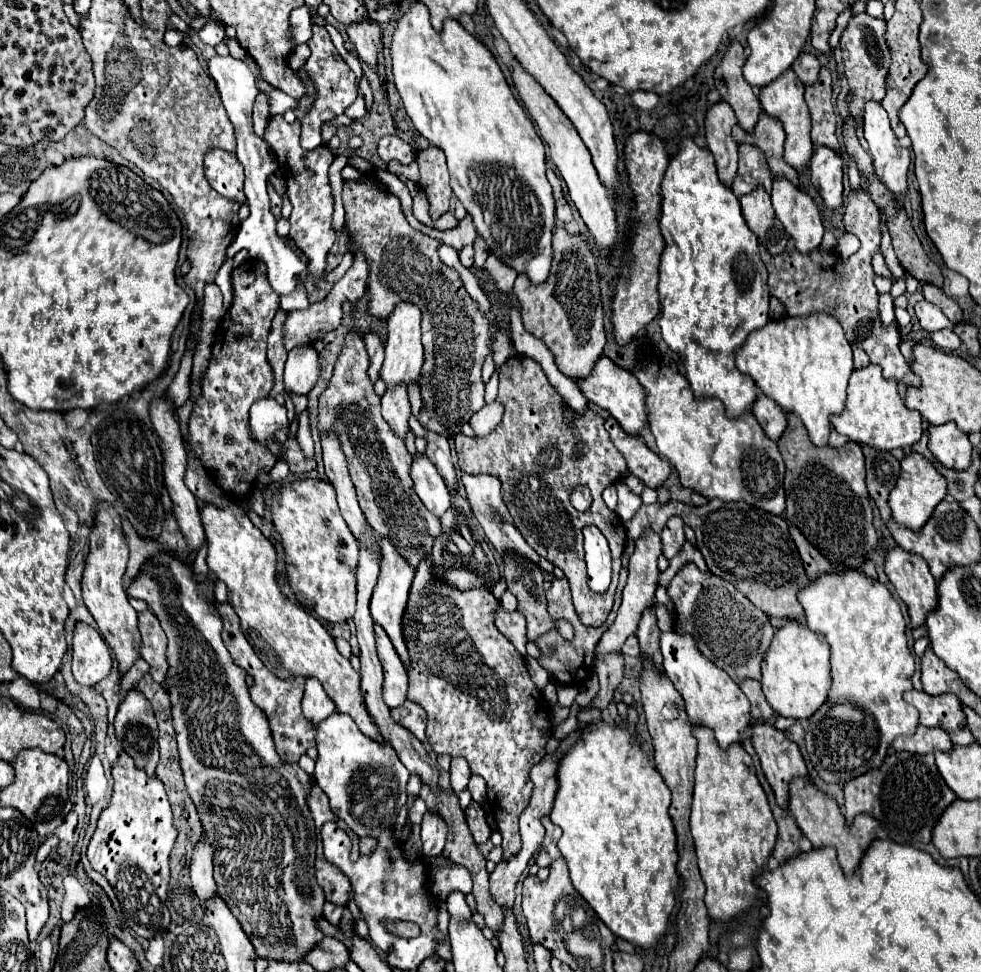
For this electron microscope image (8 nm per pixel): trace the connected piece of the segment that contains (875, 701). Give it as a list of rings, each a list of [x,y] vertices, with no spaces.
[[[843,568],[821,574],[809,586],[797,592],[797,598],[805,610],[805,622],[811,630],[823,632],[831,646],[831,692],[825,704],[809,718],[805,732],[807,754],[825,782],[845,784],[849,778],[857,778],[871,768],[881,766],[889,744],[897,736],[909,736],[919,724],[917,710],[903,700],[903,692],[911,690],[911,674],[915,672],[915,660],[907,646],[905,618],[893,594],[879,580],[867,578],[865,572]]]

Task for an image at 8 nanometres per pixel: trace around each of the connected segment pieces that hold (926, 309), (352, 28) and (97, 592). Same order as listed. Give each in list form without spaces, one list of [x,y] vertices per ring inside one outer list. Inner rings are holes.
[[[921,300],[921,302],[915,304],[915,316],[917,316],[921,328],[927,330],[927,332],[935,332],[935,330],[951,326],[949,318],[937,306],[933,306],[927,300]]]
[[[369,18],[353,22],[347,26],[347,36],[355,44],[363,62],[367,62],[375,70],[375,62],[377,62],[375,54],[377,54],[377,50],[381,50],[381,28],[379,28],[379,24],[375,24]]]
[[[99,502],[95,510],[95,526],[89,536],[89,554],[85,558],[85,570],[83,570],[83,600],[89,612],[93,614],[101,636],[109,644],[109,648],[115,652],[115,658],[119,662],[119,672],[125,674],[139,656],[139,628],[137,628],[137,612],[127,600],[125,588],[123,588],[123,574],[129,558],[129,546],[123,536],[123,524],[121,516],[109,502]]]

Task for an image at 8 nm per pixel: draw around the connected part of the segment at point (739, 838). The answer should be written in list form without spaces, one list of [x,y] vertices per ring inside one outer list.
[[[699,724],[693,726],[693,736],[697,738],[697,768],[691,836],[701,878],[707,886],[705,904],[713,920],[731,920],[751,908],[759,894],[753,878],[767,866],[765,862],[775,848],[777,824],[755,776],[753,760],[743,746],[735,742],[729,750],[721,750],[713,730]]]

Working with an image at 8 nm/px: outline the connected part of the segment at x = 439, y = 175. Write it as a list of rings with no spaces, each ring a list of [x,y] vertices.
[[[429,146],[427,150],[421,150],[417,154],[419,164],[419,186],[427,196],[429,202],[429,216],[433,220],[441,218],[449,210],[449,202],[453,196],[453,190],[449,186],[449,172],[445,164],[445,154],[441,150]]]

